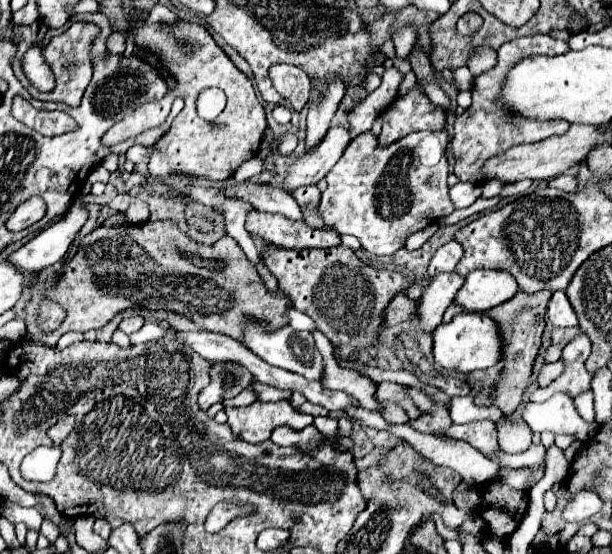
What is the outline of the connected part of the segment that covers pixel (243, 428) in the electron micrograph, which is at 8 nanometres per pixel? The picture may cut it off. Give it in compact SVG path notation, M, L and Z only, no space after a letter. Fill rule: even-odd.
M253 402L243 408L225 408L225 414L229 416L227 424L231 430L239 438L255 444L269 440L271 432L281 424L303 430L313 422L313 416L293 410L289 402Z

